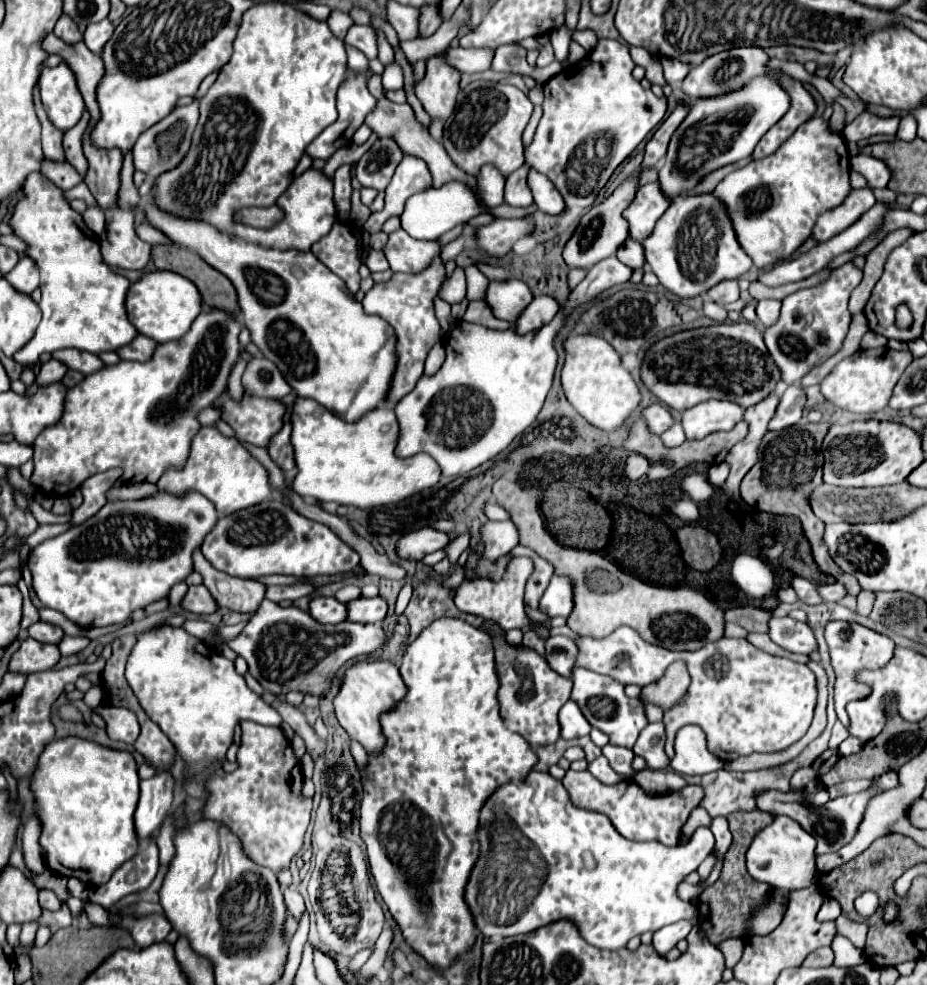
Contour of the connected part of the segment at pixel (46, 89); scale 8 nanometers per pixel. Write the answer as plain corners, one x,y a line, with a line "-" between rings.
67,63
43,67
39,77
39,93
49,121
59,131
71,129
81,119
85,103

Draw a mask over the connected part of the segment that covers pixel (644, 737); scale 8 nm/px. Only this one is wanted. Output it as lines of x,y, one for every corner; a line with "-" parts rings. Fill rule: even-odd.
661,721
649,723
641,731
633,751
637,755
645,757
645,761
651,769
667,769
671,759
665,755
665,725

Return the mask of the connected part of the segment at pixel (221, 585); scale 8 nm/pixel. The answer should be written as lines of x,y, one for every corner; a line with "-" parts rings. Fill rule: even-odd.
199,549
193,553
193,561
195,561
195,571
203,575
203,585
211,591
215,601
223,603
231,611
255,613
261,601
265,599
267,587
263,583
251,579
239,581
237,577
217,571
209,561
203,559

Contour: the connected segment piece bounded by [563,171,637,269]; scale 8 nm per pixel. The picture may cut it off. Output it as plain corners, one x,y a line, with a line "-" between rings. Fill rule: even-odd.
635,171
625,183
621,183
621,185
613,191
613,195
611,195
607,201
603,201
603,203
599,203
599,205
593,205
593,207
581,217
579,227
575,229
573,237
565,243
565,249
563,249
563,259
565,259
565,263
567,263
571,269
575,269
575,267
579,267
579,269
589,269
589,267
593,267
595,263
599,263
601,259
613,257
613,255
617,253
617,249
621,247
621,243
627,239
627,221
621,217
621,213
623,213
623,209
625,209
625,207
633,201
633,197
635,197
635,191
637,191
635,175
637,175
637,171

